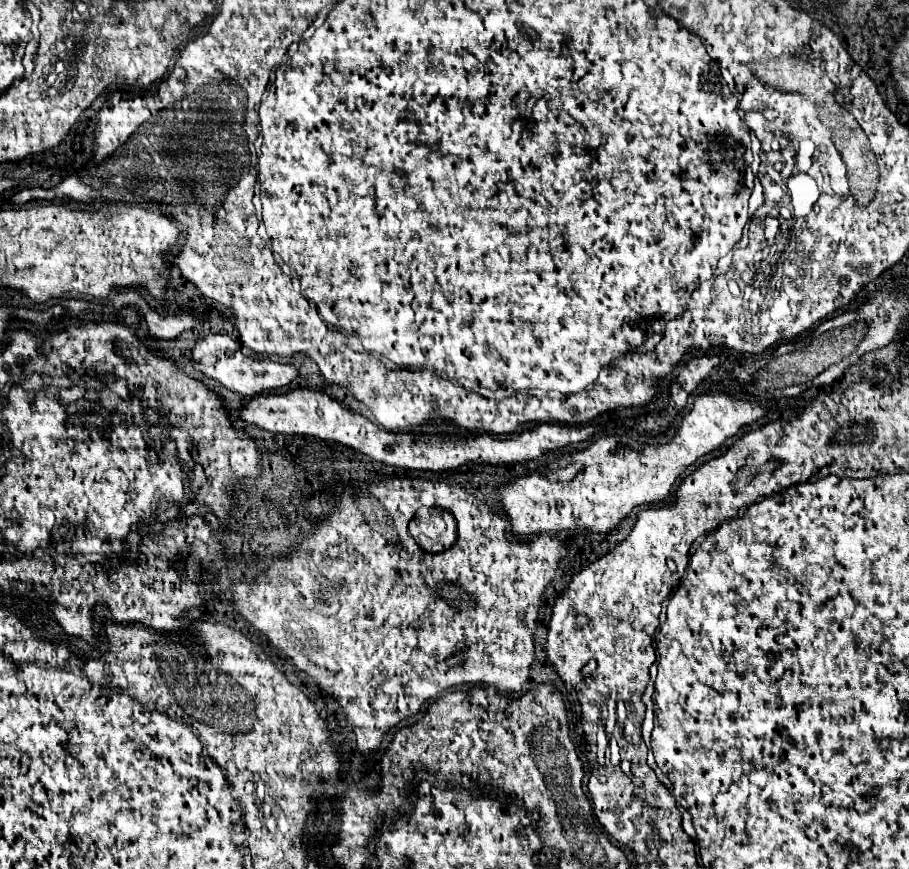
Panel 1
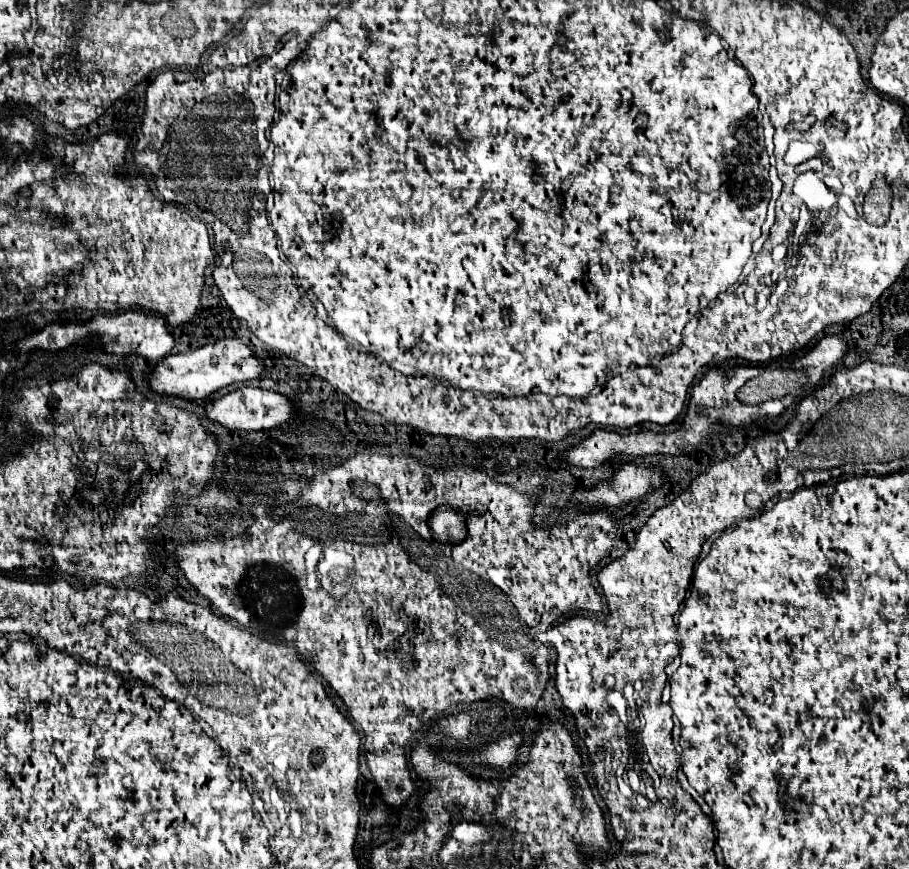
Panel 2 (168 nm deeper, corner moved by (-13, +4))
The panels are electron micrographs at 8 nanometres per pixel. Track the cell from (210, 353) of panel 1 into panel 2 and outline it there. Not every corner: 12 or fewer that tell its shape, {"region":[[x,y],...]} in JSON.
{"region":[[239,337],[167,355],[157,393],[205,399],[269,367]]}

